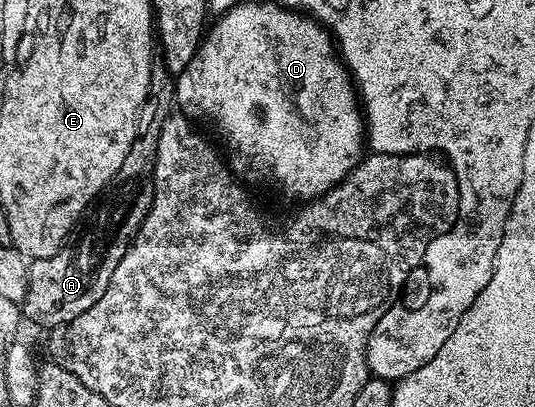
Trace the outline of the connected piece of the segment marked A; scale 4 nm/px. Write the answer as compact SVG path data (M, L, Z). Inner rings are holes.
M154 126L146 131L144 128L138 134L123 165L103 192L103 198L100 200L101 211L94 213L93 227L102 231L109 240L98 251L89 251L89 231L81 225L72 232L71 241L66 242L50 259L34 259L29 263L27 297L23 304L26 320L30 319L46 329L64 327L66 323L79 317L79 313L87 313L87 309L91 309L91 305L95 305L95 301L103 297L111 281L111 273L115 273L115 265L123 261L123 253L127 253L133 243L133 238L153 203L153 166L157 156L157 133L158 128Z

